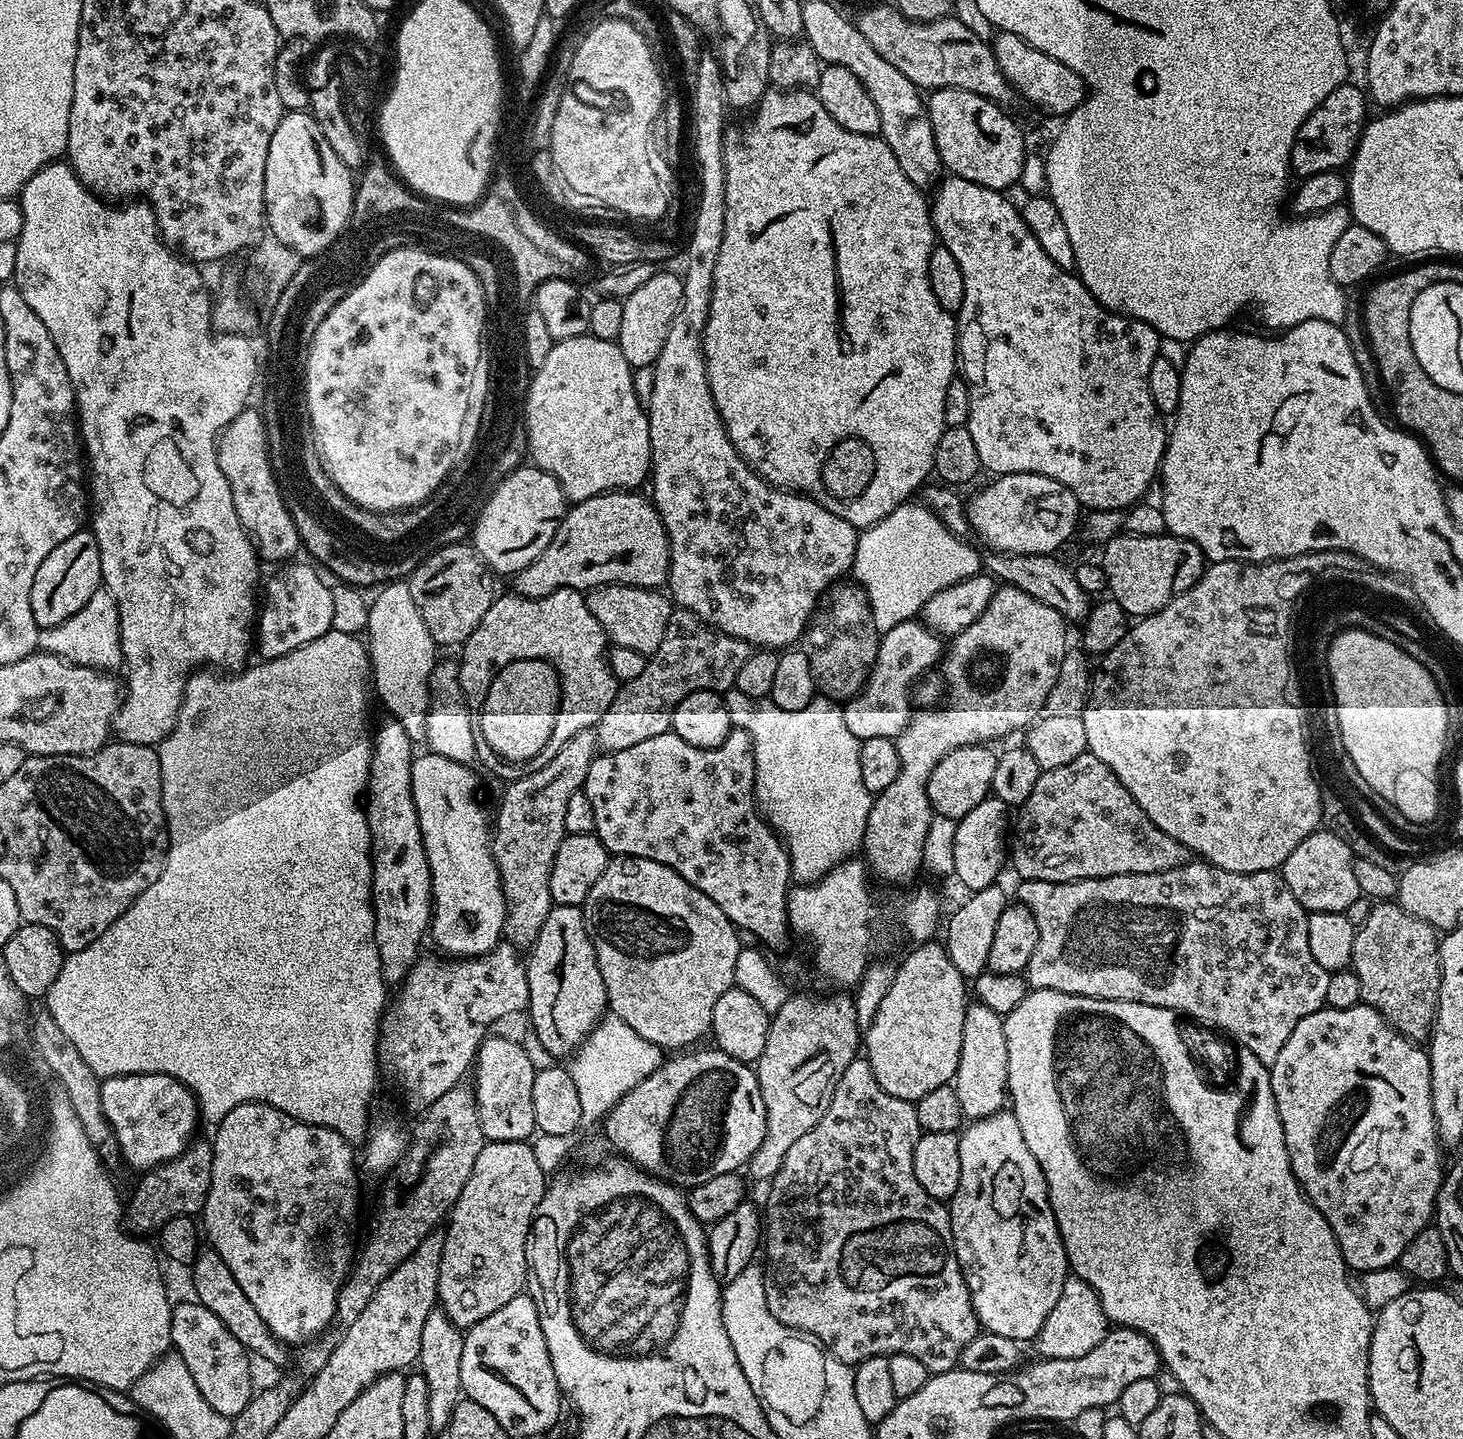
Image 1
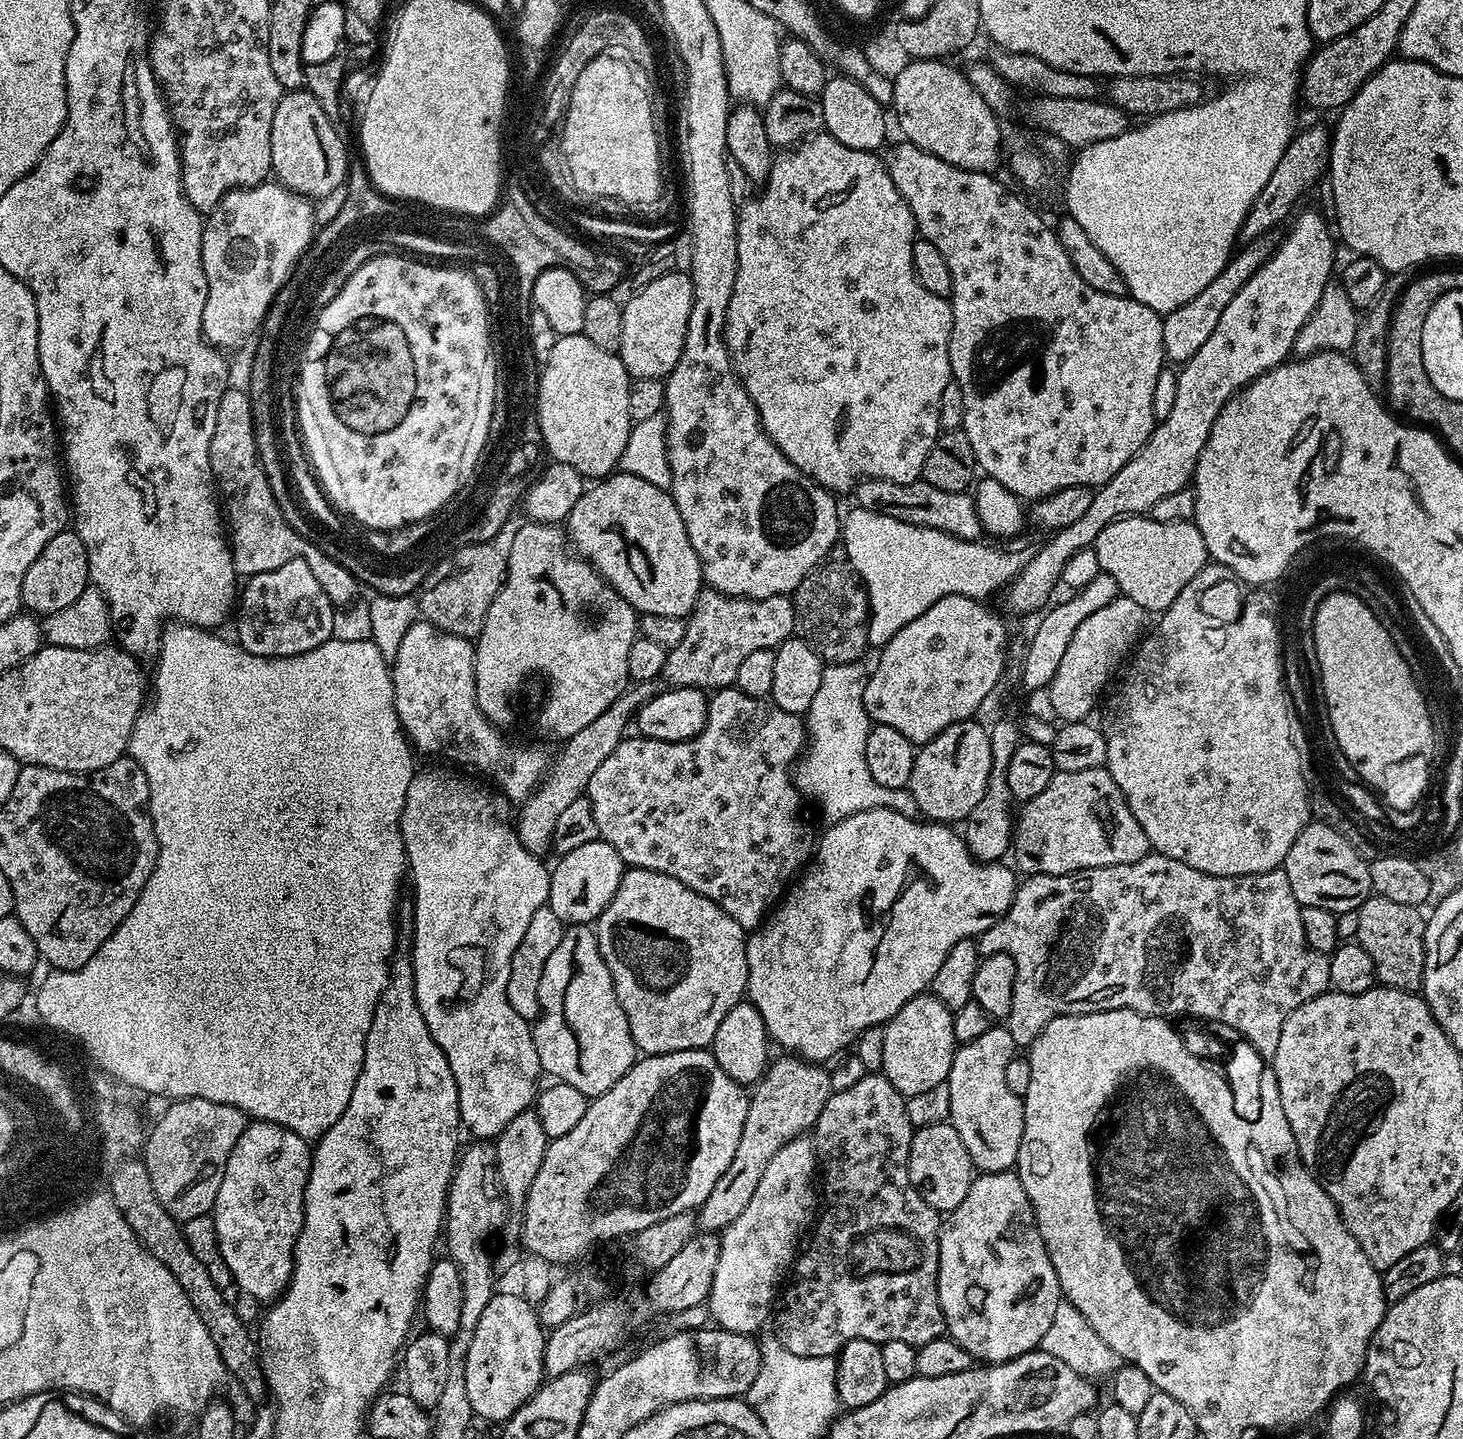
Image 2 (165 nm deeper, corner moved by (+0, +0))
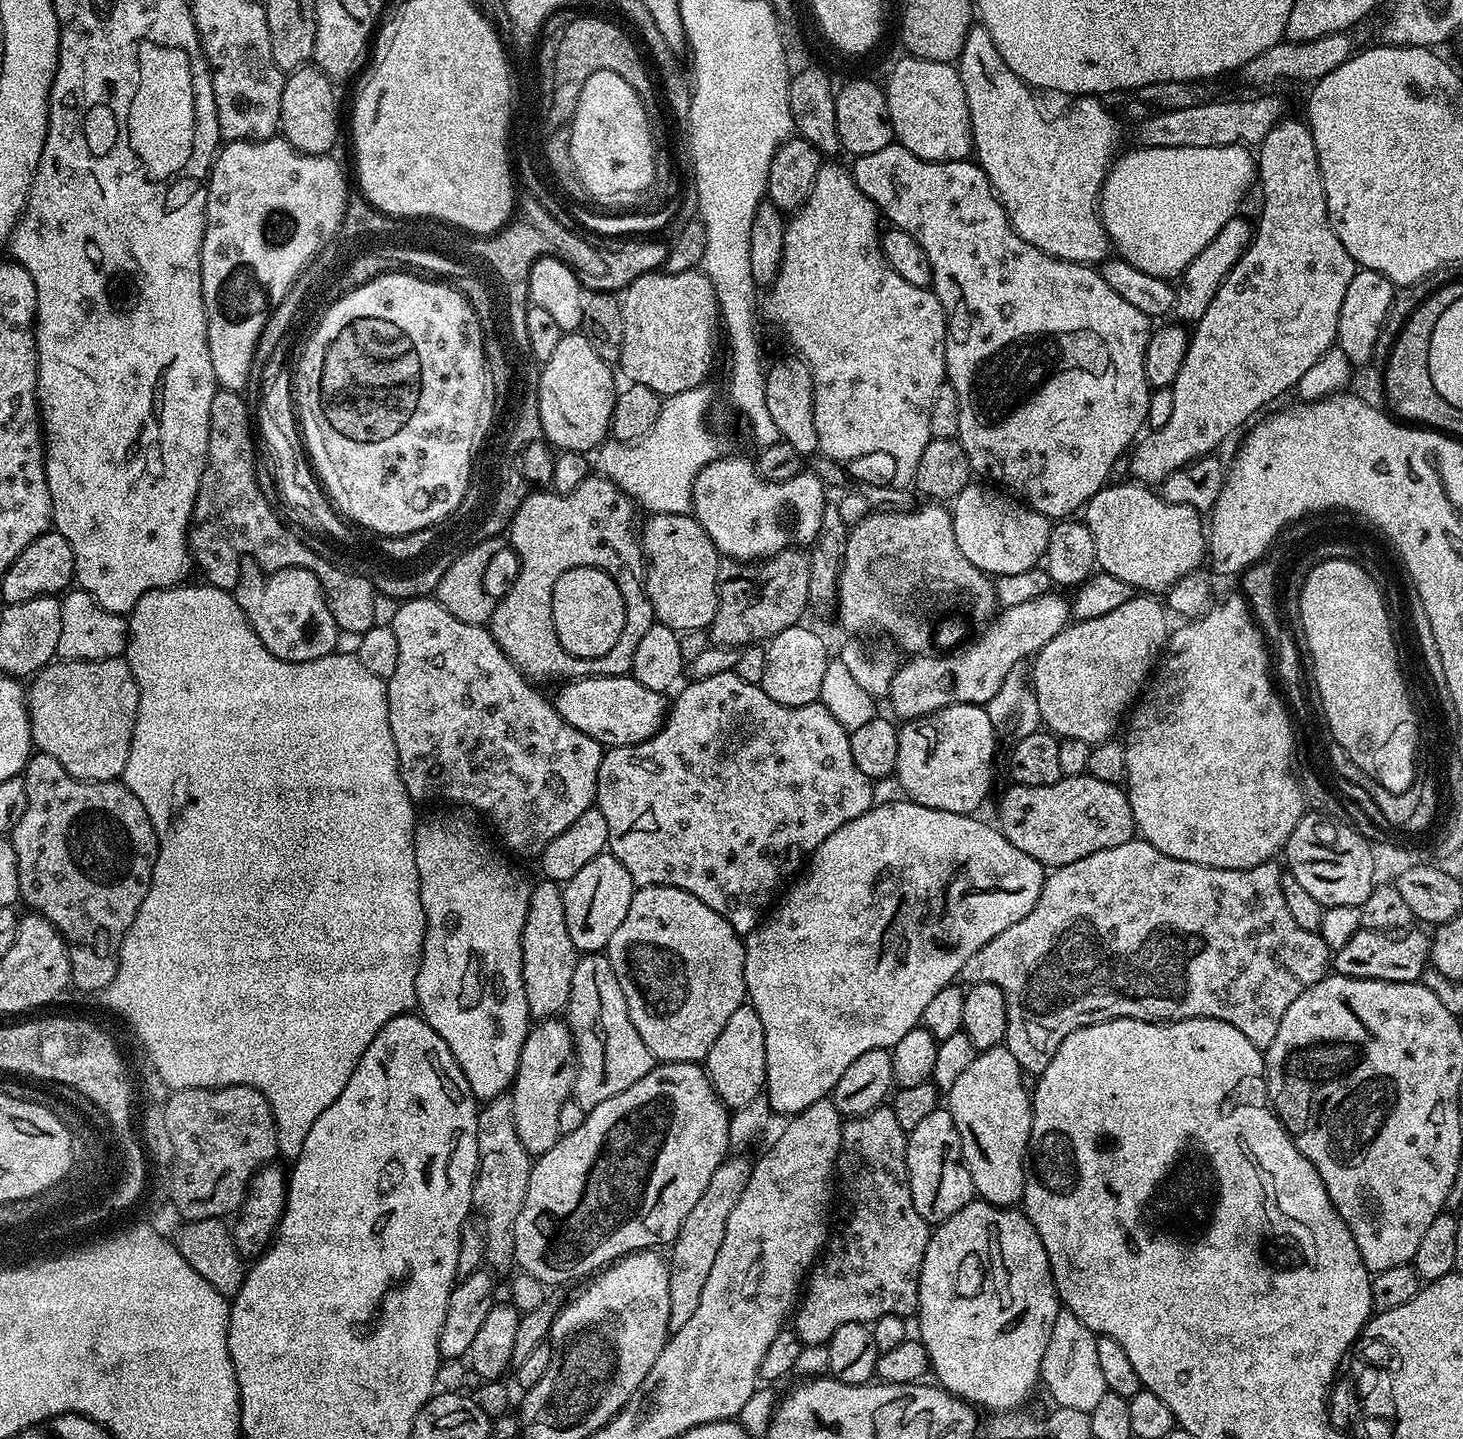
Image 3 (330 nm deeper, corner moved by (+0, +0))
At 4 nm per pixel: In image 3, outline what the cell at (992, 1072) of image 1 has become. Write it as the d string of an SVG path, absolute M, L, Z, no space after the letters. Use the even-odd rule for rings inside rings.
M1007 1046L977 1051L974 1062L946 1094L946 1107L958 1126L964 1165L970 1170L975 1195L999 1208L1019 1205L1024 1198L1026 1157L1032 1139L1032 1097L1024 1089L1025 1073Z

